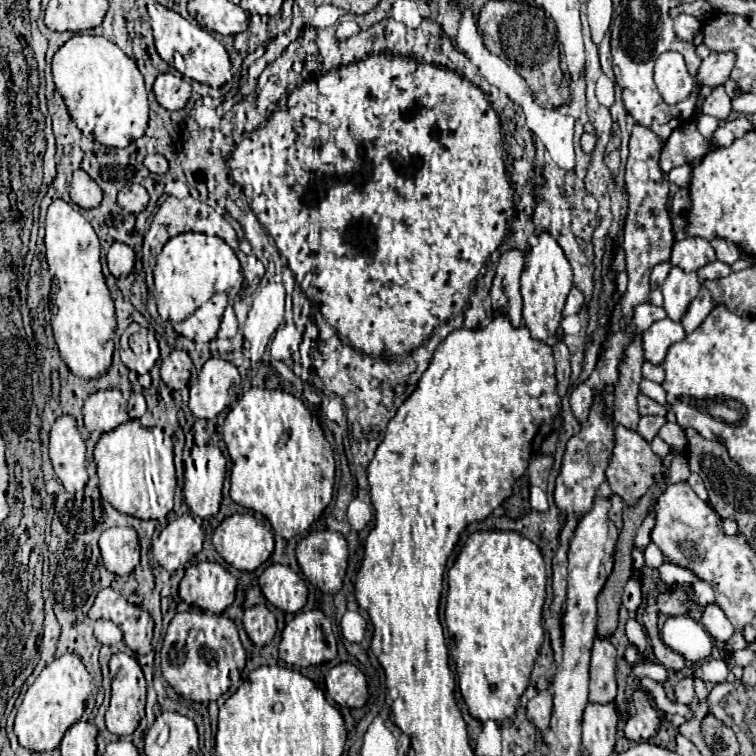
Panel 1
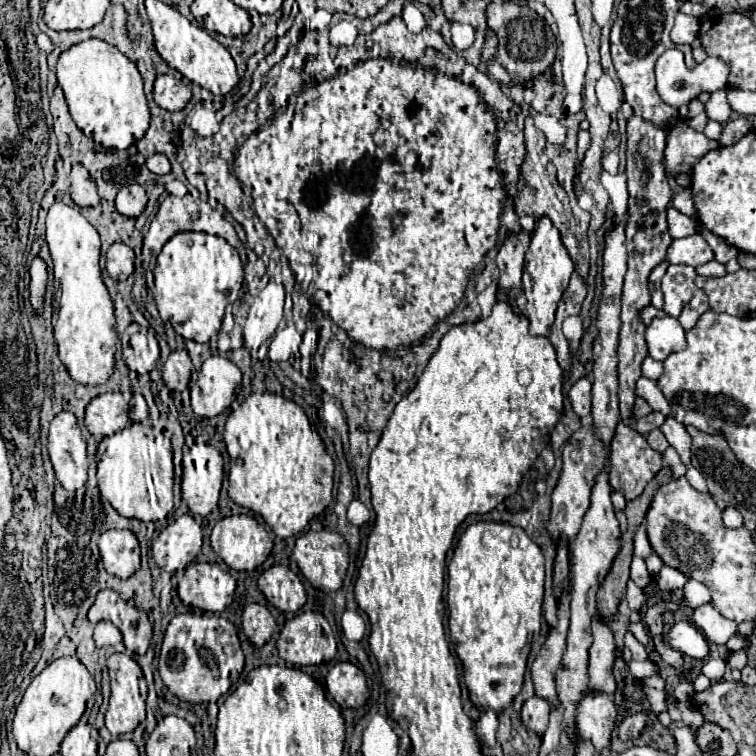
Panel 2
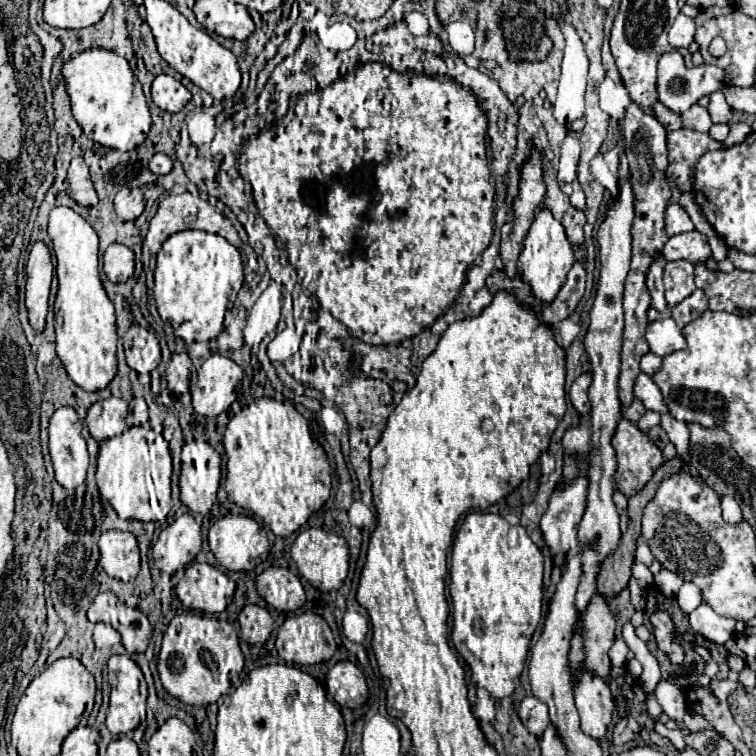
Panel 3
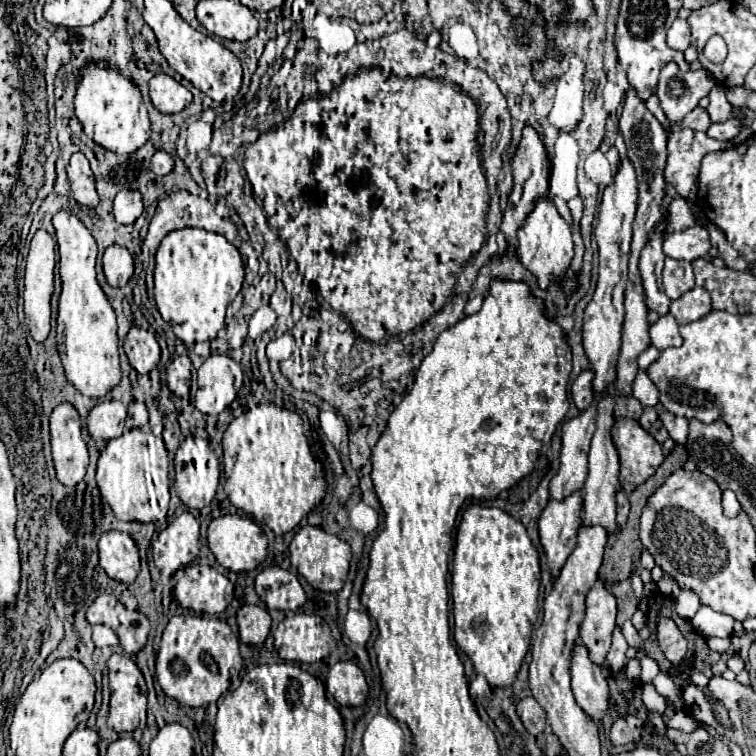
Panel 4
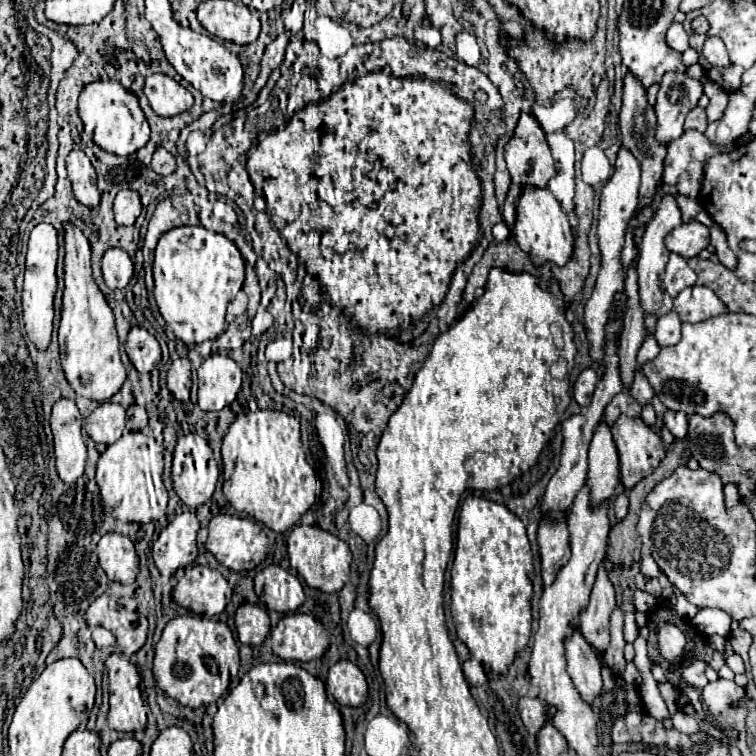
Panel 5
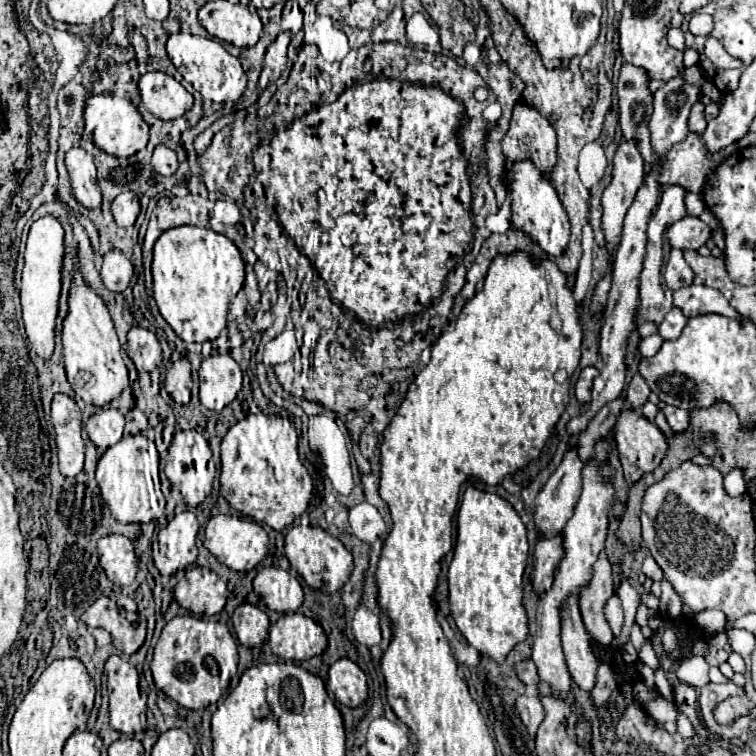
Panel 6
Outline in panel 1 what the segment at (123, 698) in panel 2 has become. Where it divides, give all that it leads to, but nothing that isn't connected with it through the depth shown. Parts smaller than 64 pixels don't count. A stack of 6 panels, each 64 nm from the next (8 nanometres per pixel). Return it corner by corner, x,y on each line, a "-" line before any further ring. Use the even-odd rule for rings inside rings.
128,654
110,658
112,698
106,710
106,728
116,736
130,736
145,716
146,680
140,664

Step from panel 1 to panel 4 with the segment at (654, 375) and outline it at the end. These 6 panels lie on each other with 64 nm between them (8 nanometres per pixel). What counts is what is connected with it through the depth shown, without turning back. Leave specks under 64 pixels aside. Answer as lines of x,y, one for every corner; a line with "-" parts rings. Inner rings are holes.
648,348
648,350
644,350
640,356
638,356
638,366
640,366
640,370
648,370
648,366
650,364
654,364
656,360
658,360
658,356
660,356
660,352
656,352
656,348

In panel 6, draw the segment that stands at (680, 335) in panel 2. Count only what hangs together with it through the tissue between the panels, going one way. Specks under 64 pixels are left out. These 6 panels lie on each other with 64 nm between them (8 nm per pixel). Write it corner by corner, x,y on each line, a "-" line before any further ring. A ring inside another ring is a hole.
672,308
666,314
666,318
662,320
662,324
658,326
658,334
662,336
662,340
676,340
686,322
688,322
688,318
678,308

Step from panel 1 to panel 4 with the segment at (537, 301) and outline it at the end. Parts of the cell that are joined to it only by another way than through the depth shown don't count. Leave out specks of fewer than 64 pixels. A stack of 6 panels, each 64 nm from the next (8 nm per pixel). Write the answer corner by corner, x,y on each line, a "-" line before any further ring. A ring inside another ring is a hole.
548,196
536,202
534,210
526,218
526,224
518,230
518,258
524,268
536,276
536,282
542,290
548,290
570,268
570,262
574,258
572,232
570,226
560,218

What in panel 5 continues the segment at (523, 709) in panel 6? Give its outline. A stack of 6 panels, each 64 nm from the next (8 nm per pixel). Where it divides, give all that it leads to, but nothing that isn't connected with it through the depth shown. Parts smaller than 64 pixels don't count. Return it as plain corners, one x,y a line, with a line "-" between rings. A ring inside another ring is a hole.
524,696
518,700
518,714
526,726
526,730
536,736
540,732
540,728
546,724
546,712
544,712
544,704
536,698

